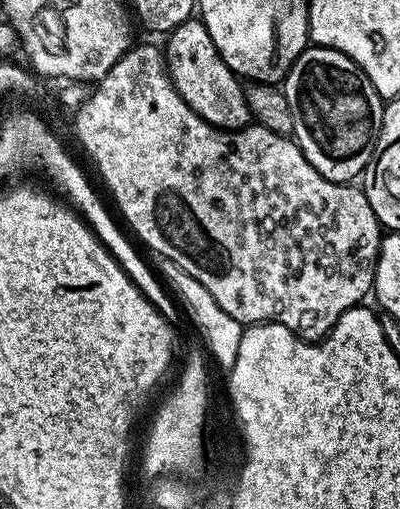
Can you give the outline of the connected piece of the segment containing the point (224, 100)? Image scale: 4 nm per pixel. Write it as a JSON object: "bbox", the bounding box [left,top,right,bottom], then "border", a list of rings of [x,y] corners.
{"bbox":[166,16,251,130],"border":[[[195,16],[186,18],[166,38],[167,72],[181,100],[185,100],[185,104],[189,104],[197,116],[220,130],[241,130],[248,125],[251,113],[245,104],[244,83],[240,75],[225,64],[217,44],[213,44],[213,36],[209,36],[209,28],[205,28],[202,20]]]}

